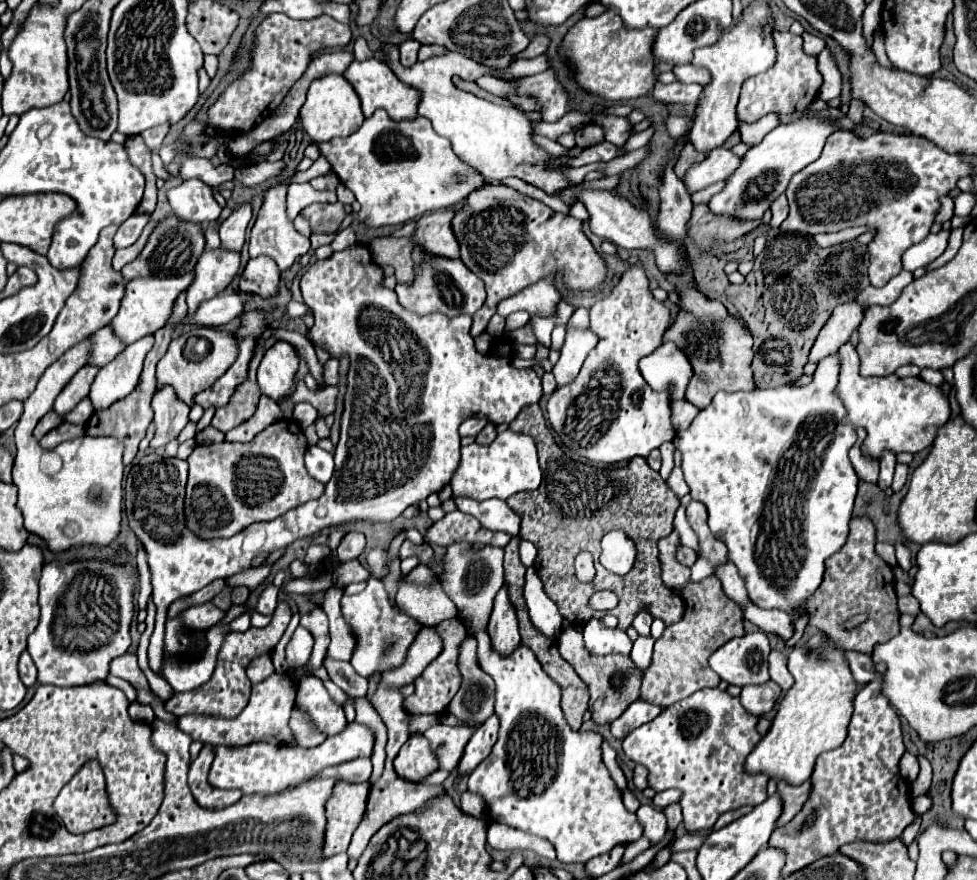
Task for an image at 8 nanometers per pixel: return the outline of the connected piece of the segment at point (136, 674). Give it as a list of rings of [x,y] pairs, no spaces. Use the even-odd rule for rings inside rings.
[[[123,654],[123,656],[115,658],[115,660],[111,662],[111,666],[109,666],[109,674],[111,674],[111,676],[121,676],[121,678],[133,682],[133,684],[137,686],[137,690],[139,690],[139,696],[137,696],[139,702],[151,704],[153,710],[155,710],[155,716],[161,718],[163,722],[174,725],[177,724],[177,717],[169,712],[165,712],[165,710],[163,710],[163,702],[161,702],[157,696],[151,694],[149,684],[147,684],[147,678],[145,678],[145,674],[141,672],[135,654]]]

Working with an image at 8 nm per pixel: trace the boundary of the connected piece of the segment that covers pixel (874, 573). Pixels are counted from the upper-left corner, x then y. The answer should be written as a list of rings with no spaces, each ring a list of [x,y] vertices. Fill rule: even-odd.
[[[853,518],[851,532],[839,554],[833,554],[825,566],[825,578],[819,590],[803,604],[801,616],[811,614],[809,624],[817,626],[821,632],[835,630],[835,644],[845,650],[855,650],[861,654],[871,654],[877,642],[887,642],[899,634],[899,610],[895,596],[895,578],[889,564],[885,564],[875,554],[875,528],[869,518]],[[865,612],[867,620],[861,628],[847,630],[845,624],[857,614]]]

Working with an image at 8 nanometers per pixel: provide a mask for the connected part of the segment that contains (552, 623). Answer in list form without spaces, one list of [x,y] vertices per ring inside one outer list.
[[[527,568],[525,572],[525,586],[523,586],[523,598],[529,610],[529,618],[533,626],[552,639],[558,639],[562,632],[563,617],[559,613],[557,605],[549,600],[549,596],[543,590],[543,584],[533,568]]]

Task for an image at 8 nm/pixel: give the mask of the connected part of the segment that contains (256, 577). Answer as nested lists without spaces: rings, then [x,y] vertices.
[[[272,564],[259,568],[249,568],[227,579],[231,587],[246,586],[253,592],[258,586],[264,584],[270,574]]]

